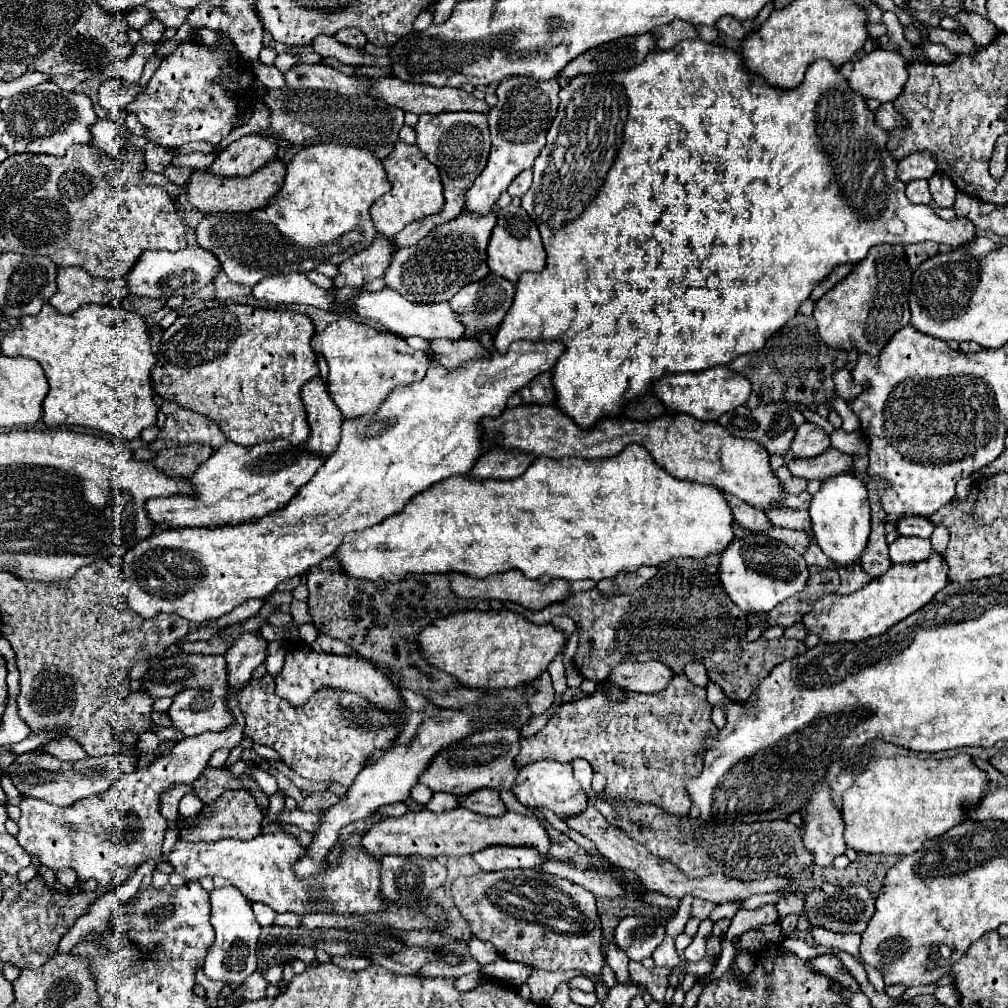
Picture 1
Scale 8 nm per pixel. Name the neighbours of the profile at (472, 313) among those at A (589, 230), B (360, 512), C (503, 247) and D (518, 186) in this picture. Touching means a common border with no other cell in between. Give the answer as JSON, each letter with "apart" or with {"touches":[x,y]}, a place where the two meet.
{"A":{"touches":[508,309]},"B":{"touches":[483,332]},"C":{"touches":[503,277]},"D":"apart"}

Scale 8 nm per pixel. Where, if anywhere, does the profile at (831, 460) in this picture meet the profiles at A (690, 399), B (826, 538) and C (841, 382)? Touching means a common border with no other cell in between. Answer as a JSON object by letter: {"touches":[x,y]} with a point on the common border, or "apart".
{"A":"apart","B":{"touches":[837,474]},"C":"apart"}

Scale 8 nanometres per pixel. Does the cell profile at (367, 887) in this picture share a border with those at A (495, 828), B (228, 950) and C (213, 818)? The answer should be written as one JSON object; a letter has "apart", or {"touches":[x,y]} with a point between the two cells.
{"A":{"touches":[365,850]},"B":{"touches":[240,892]},"C":{"touches":[220,839]}}

